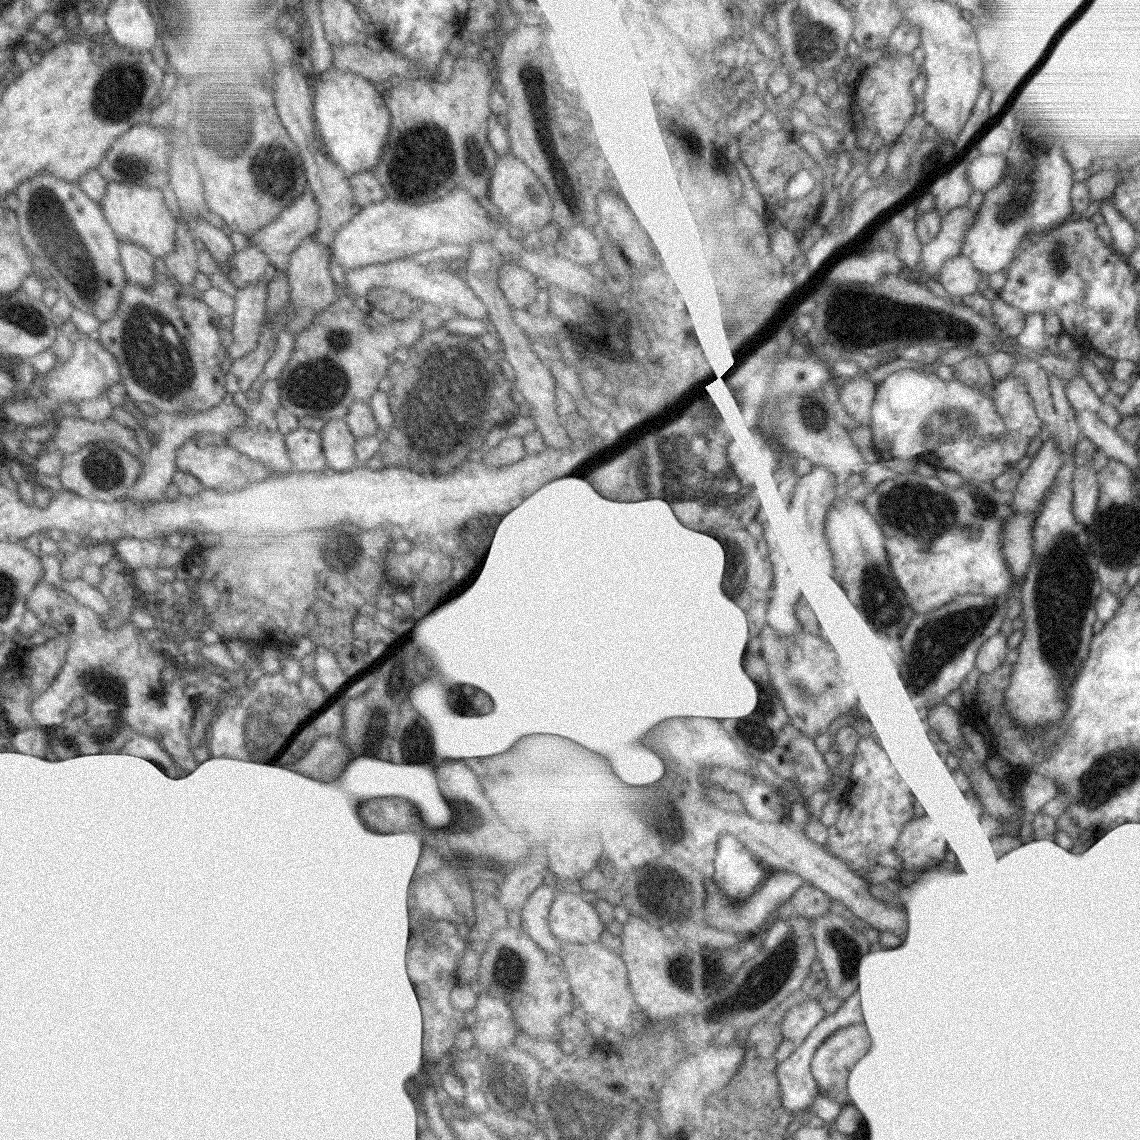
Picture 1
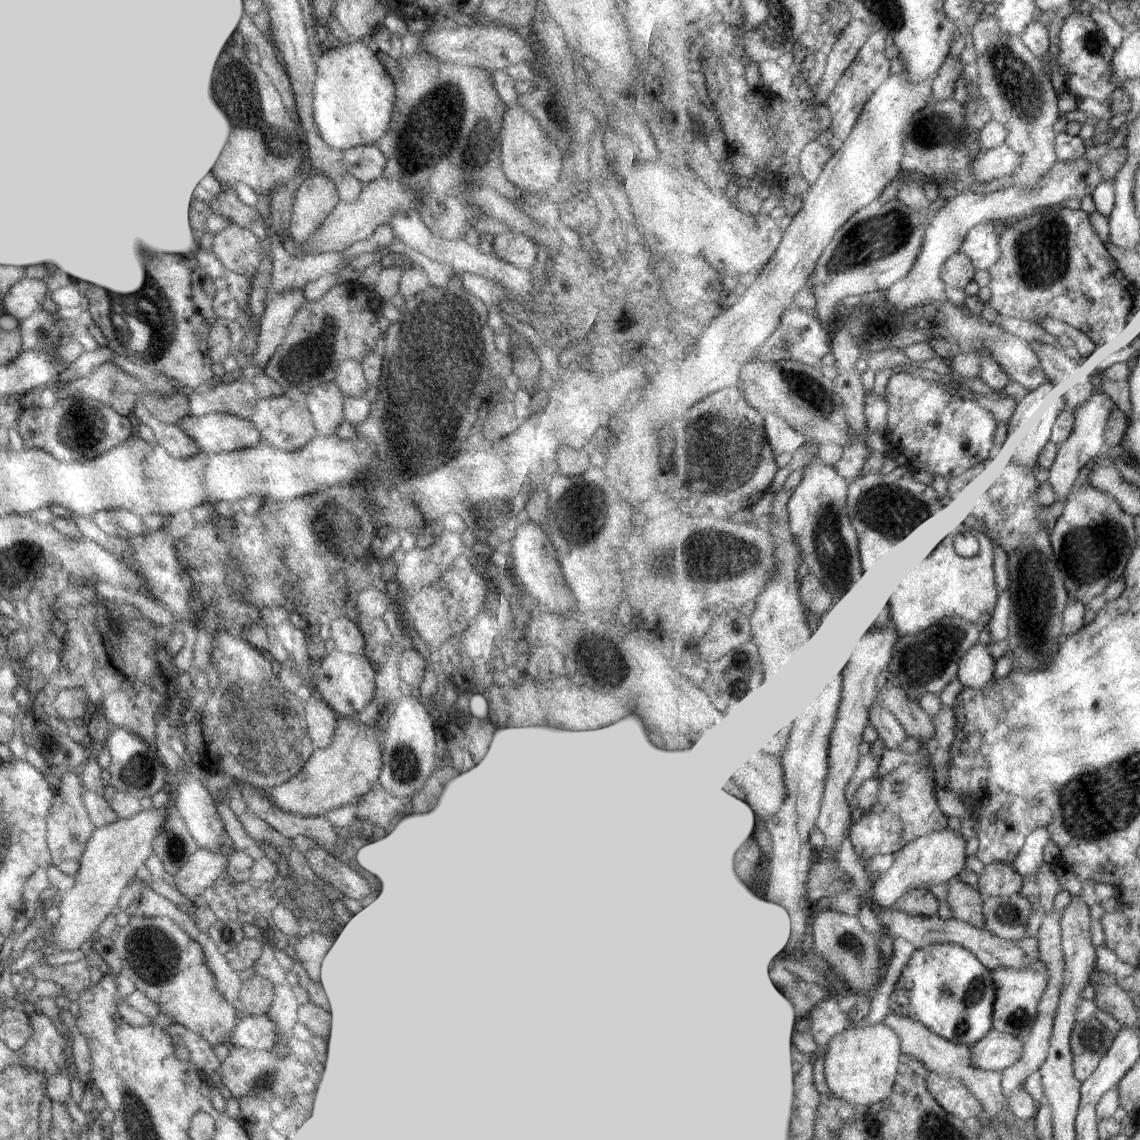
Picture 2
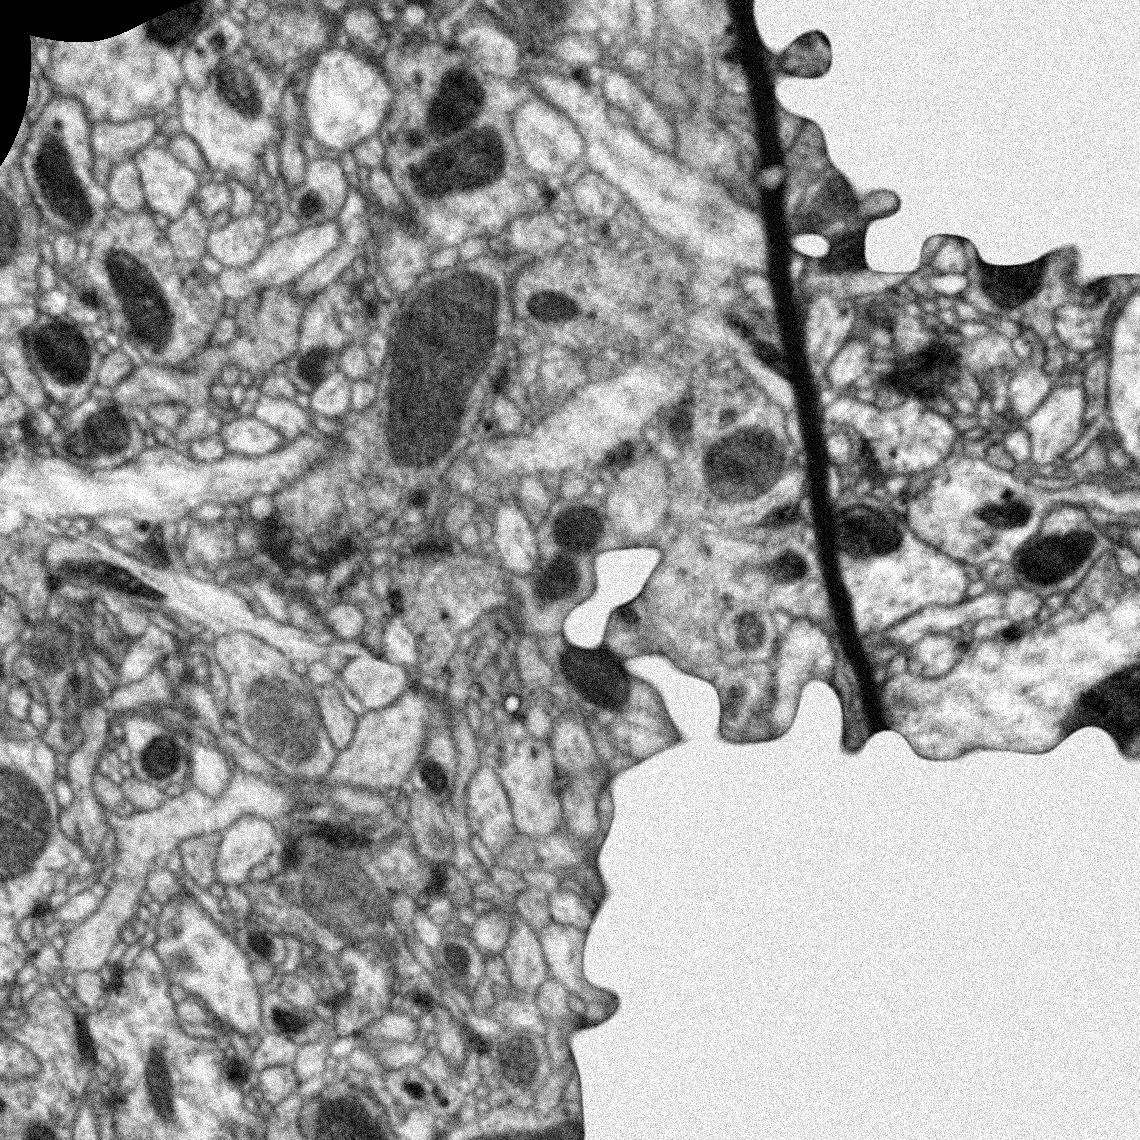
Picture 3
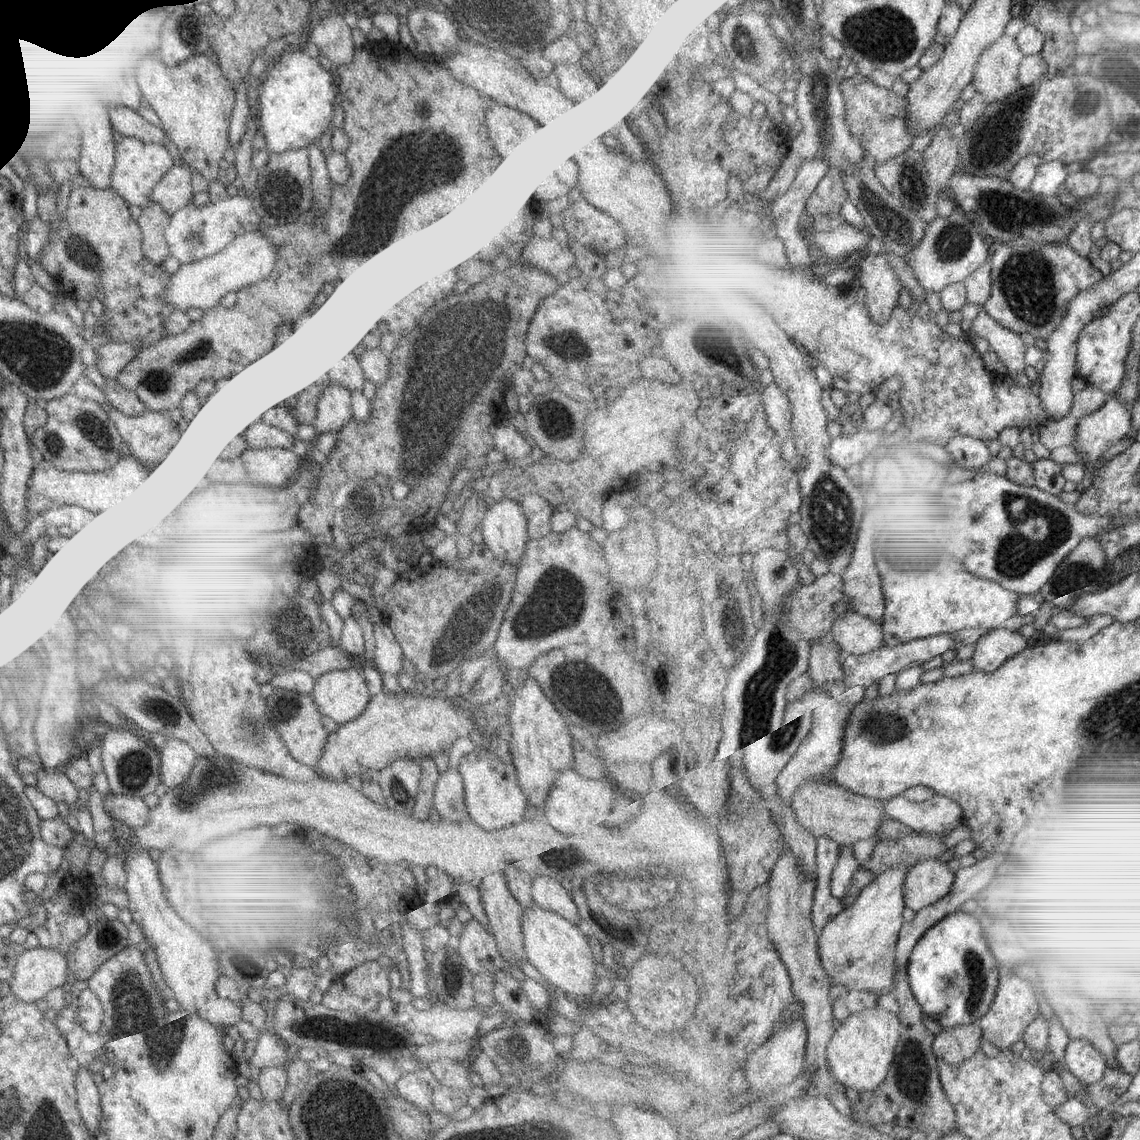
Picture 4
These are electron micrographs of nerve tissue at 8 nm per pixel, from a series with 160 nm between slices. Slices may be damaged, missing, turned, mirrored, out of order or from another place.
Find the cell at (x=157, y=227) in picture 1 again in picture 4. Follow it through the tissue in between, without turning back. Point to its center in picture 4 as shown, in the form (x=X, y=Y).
(x=138, y=166)

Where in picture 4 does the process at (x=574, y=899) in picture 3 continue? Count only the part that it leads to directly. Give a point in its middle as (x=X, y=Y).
(x=547, y=893)

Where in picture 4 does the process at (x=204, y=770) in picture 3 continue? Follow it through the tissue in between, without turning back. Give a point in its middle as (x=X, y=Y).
(x=177, y=759)

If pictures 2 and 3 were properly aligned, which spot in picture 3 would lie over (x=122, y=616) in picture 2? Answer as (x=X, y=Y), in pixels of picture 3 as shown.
(x=154, y=619)

